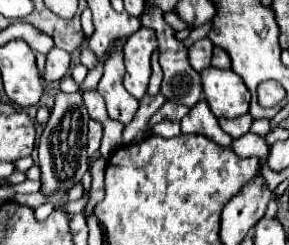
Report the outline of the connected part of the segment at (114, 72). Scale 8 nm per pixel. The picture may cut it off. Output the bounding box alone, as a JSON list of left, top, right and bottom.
[97,44,137,124]

